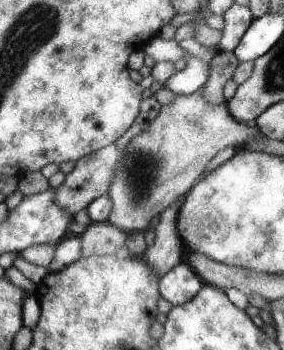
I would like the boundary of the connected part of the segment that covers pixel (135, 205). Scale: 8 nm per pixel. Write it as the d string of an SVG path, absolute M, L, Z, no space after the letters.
M204 85L190 94L176 94L173 101L161 106L160 112L151 121L150 126L125 146L126 152L123 152L119 158L107 193L112 201L109 223L129 233L144 233L155 215L161 215L198 183L207 165L223 148L243 147L249 138L256 138L257 134L261 134L257 127L252 128L238 122L228 110L228 101L218 104L209 103L205 99L203 88Z

